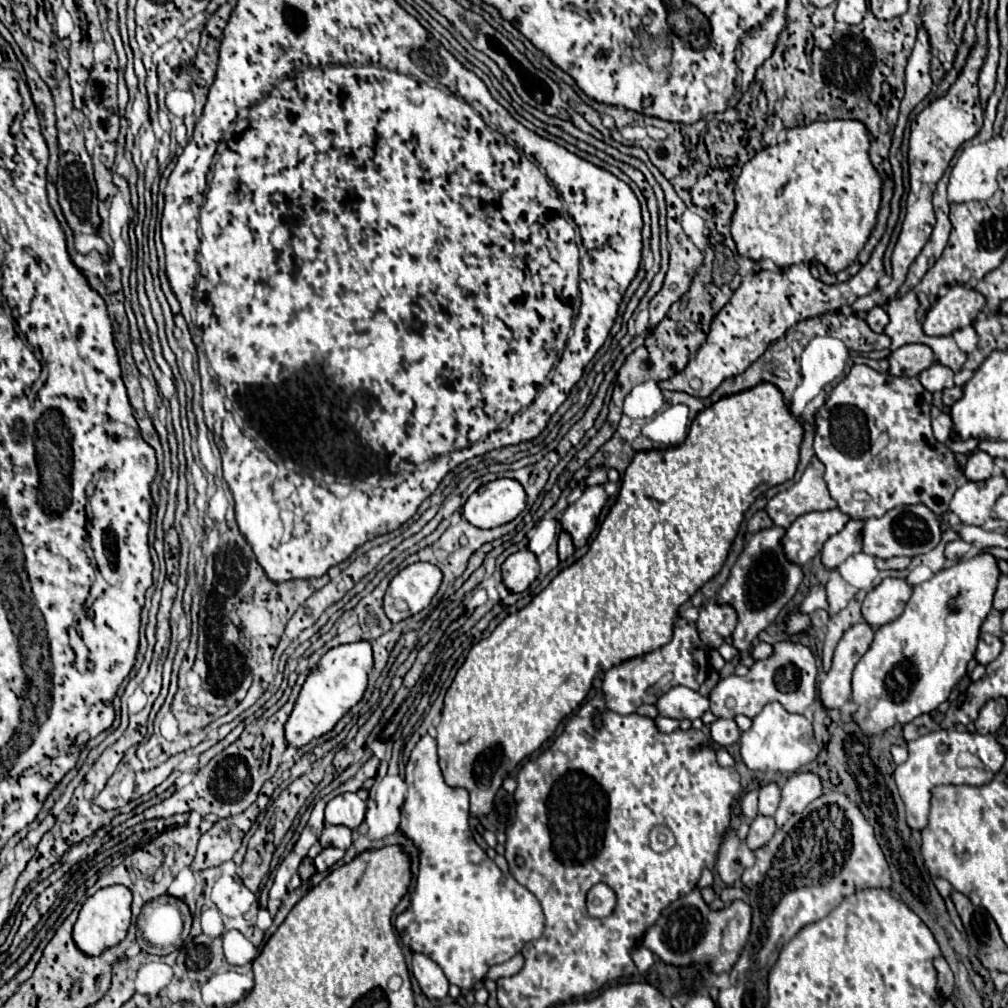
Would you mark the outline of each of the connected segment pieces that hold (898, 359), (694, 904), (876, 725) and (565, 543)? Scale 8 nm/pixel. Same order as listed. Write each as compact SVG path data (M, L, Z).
M906 344L906 346L902 346L890 354L888 364L890 364L888 372L892 376L914 378L922 370L926 370L934 364L934 354L924 344Z
M694 888L688 896L674 900L656 920L652 928L644 934L642 946L652 950L662 962L674 966L688 966L692 962L706 962L714 974L730 972L738 962L746 940L752 928L752 908L748 902L734 900L728 908L712 912L708 904L704 904L700 890Z
M978 554L966 562L956 562L954 566L934 574L930 580L914 586L902 616L874 632L874 642L856 664L852 676L852 702L858 706L852 720L864 734L882 736L896 724L904 726L922 714L932 714L942 702L948 700L958 680L966 674L968 662L974 658L980 626L992 608L998 576L1000 570L996 566L996 558L990 554Z
M562 530L560 536L558 536L558 556L560 556L560 560L566 560L568 556L572 556L572 552L574 552L572 538L570 538L568 532Z

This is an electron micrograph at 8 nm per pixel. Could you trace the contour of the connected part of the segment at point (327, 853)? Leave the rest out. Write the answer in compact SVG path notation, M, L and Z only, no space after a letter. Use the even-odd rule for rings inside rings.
M334 846L324 848L324 850L314 858L316 870L318 870L318 872L326 872L330 866L334 866L338 860L342 860L342 856L344 856L344 850L340 850L340 848L334 848Z

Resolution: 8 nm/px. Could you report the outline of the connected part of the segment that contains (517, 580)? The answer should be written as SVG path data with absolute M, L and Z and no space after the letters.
M530 550L510 554L502 564L502 580L512 592L524 592L536 580L538 572L538 558Z

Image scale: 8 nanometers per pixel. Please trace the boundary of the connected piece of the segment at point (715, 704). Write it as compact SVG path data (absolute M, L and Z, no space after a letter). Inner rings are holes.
M780 642L780 644L774 644L774 656L766 660L758 660L758 666L752 666L746 676L732 674L732 676L722 678L710 692L710 710L720 718L734 718L736 714L746 714L748 718L754 718L766 704L780 702L788 712L802 714L814 702L814 698L816 698L816 662L814 662L812 652L804 644L798 644L798 642ZM726 698L736 700L734 708L726 706Z

